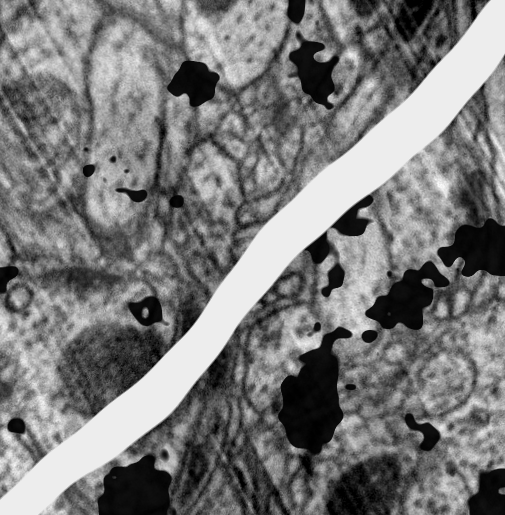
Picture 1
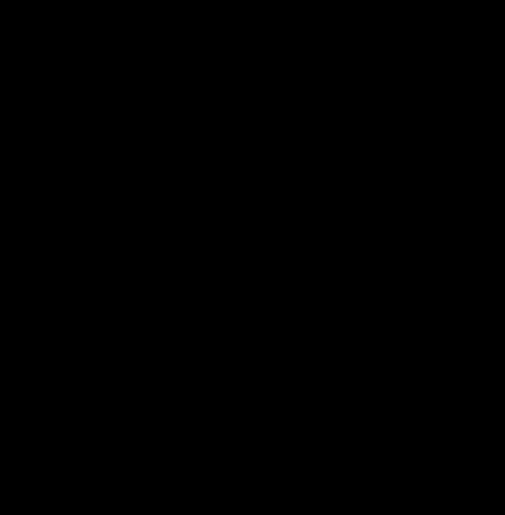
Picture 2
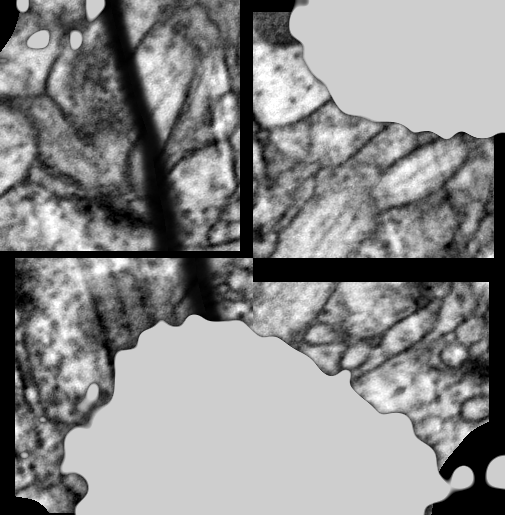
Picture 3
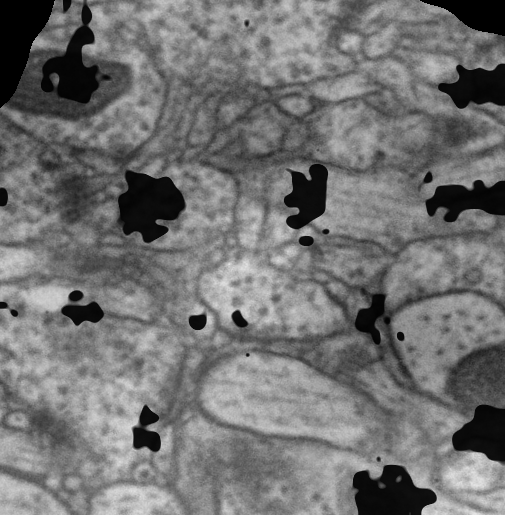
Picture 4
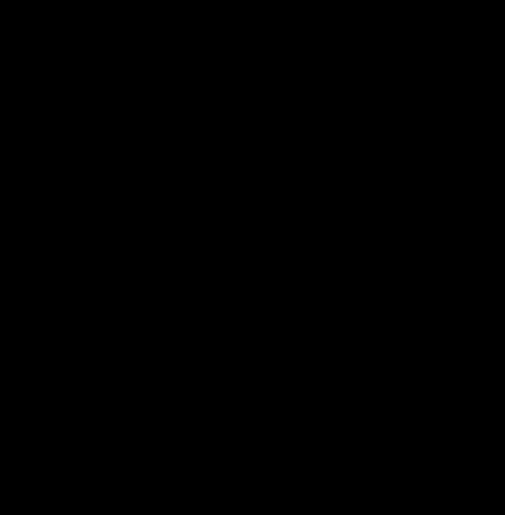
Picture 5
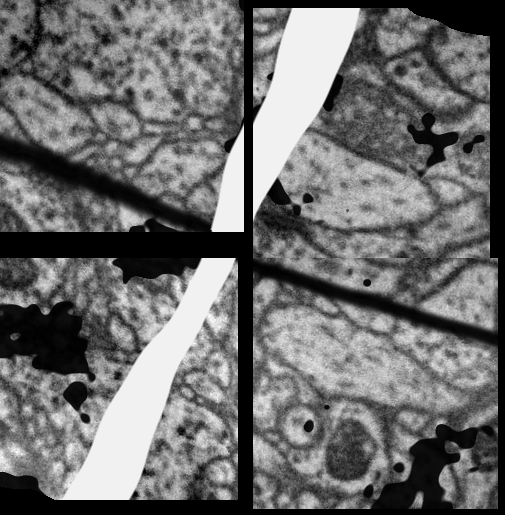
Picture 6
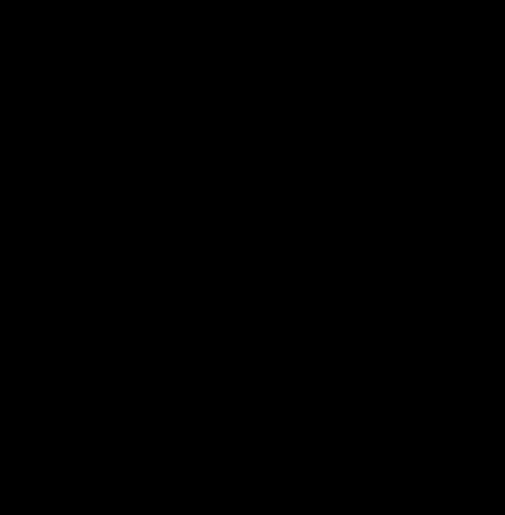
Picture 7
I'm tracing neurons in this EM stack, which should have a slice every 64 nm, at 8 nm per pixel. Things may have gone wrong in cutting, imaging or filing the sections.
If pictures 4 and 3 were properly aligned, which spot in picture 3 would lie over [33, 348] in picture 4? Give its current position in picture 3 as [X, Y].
[79, 354]

